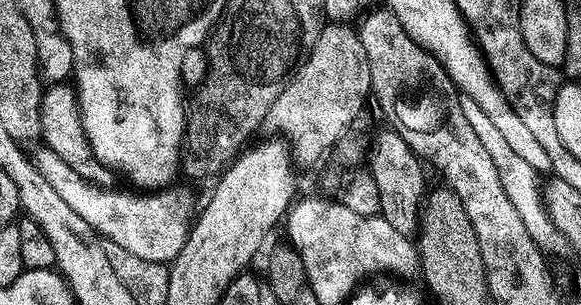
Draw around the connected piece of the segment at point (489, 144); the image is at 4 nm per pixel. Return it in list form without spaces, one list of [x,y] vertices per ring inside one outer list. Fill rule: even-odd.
[[[459,94],[458,104],[460,113],[464,113],[464,121],[468,121],[468,125],[472,125],[472,133],[476,133],[476,137],[480,139],[480,145],[484,145],[485,152],[492,159],[492,165],[496,167],[496,173],[500,175],[500,185],[504,185],[504,193],[508,193],[508,201],[512,201],[516,213],[520,213],[520,221],[524,221],[524,229],[528,229],[534,242],[543,249],[549,248],[549,243],[559,242],[558,230],[552,225],[552,221],[542,207],[539,174],[531,165],[528,165],[527,161],[524,161],[507,146],[503,136],[492,125],[488,115],[470,97]]]

